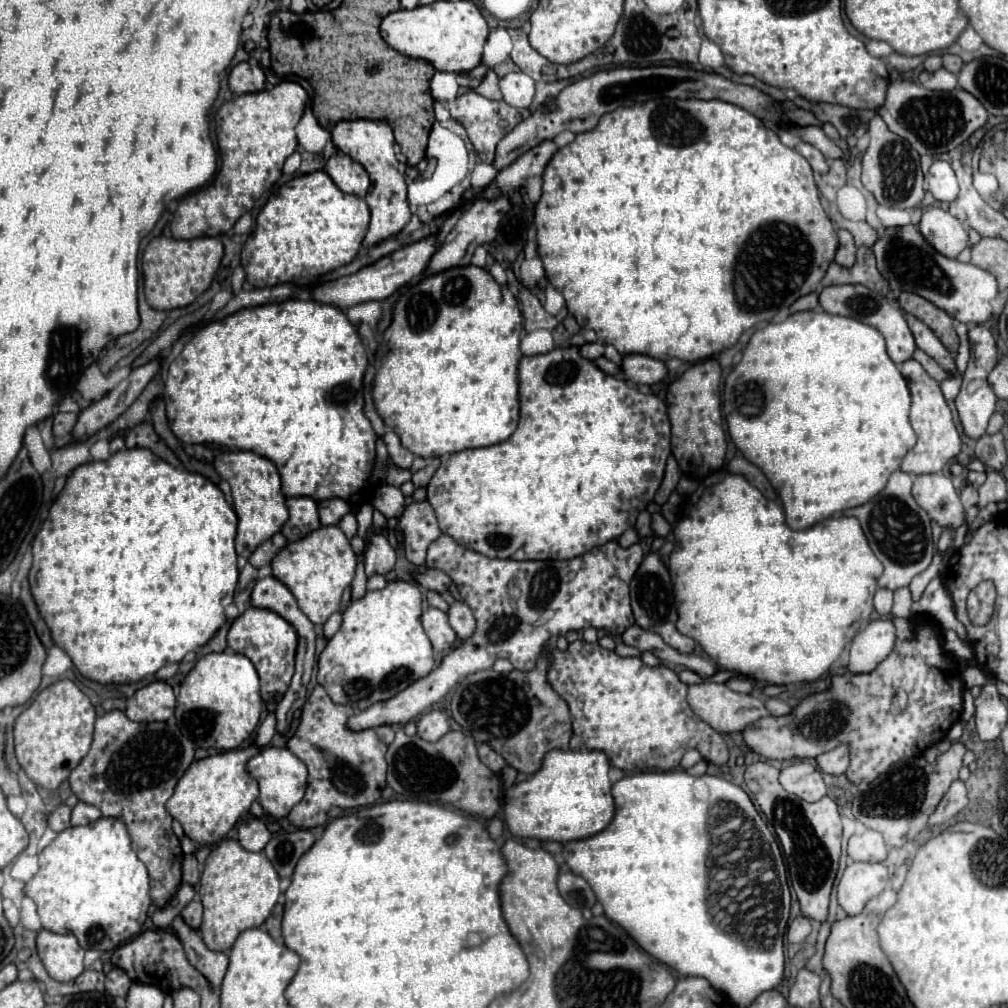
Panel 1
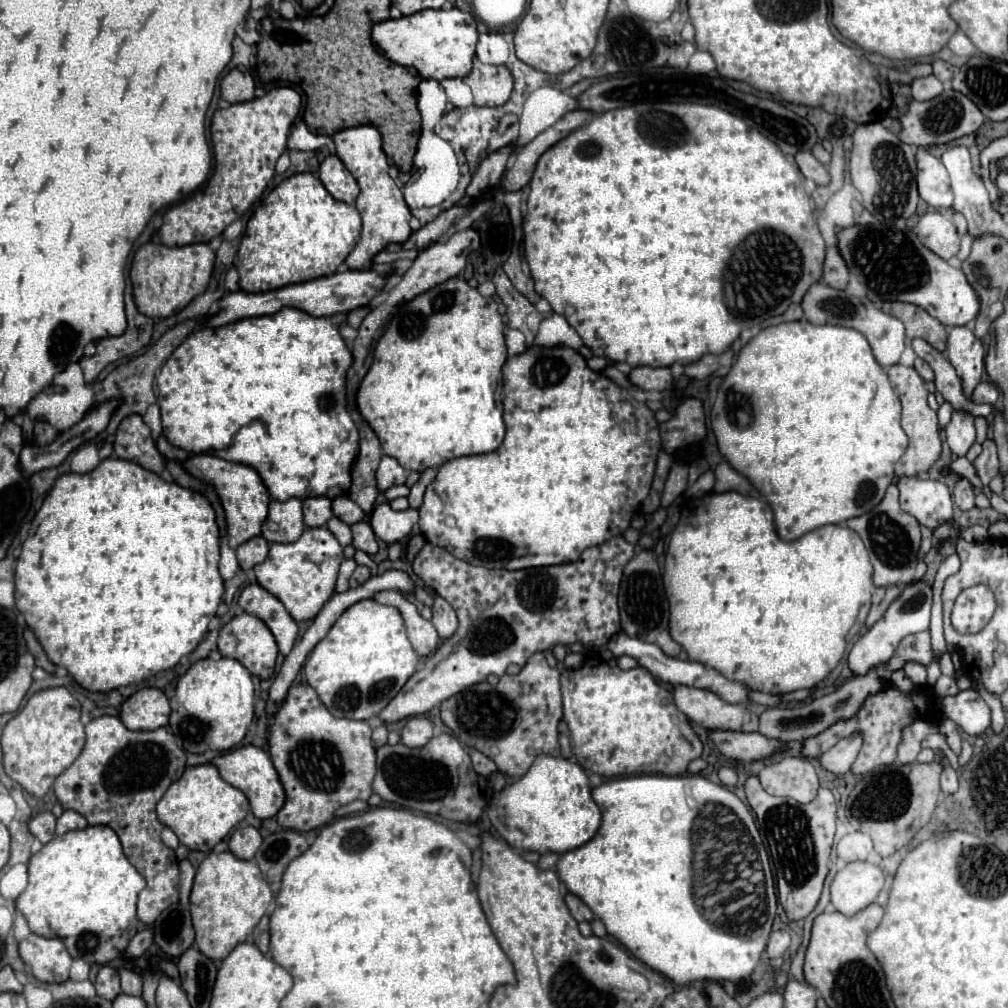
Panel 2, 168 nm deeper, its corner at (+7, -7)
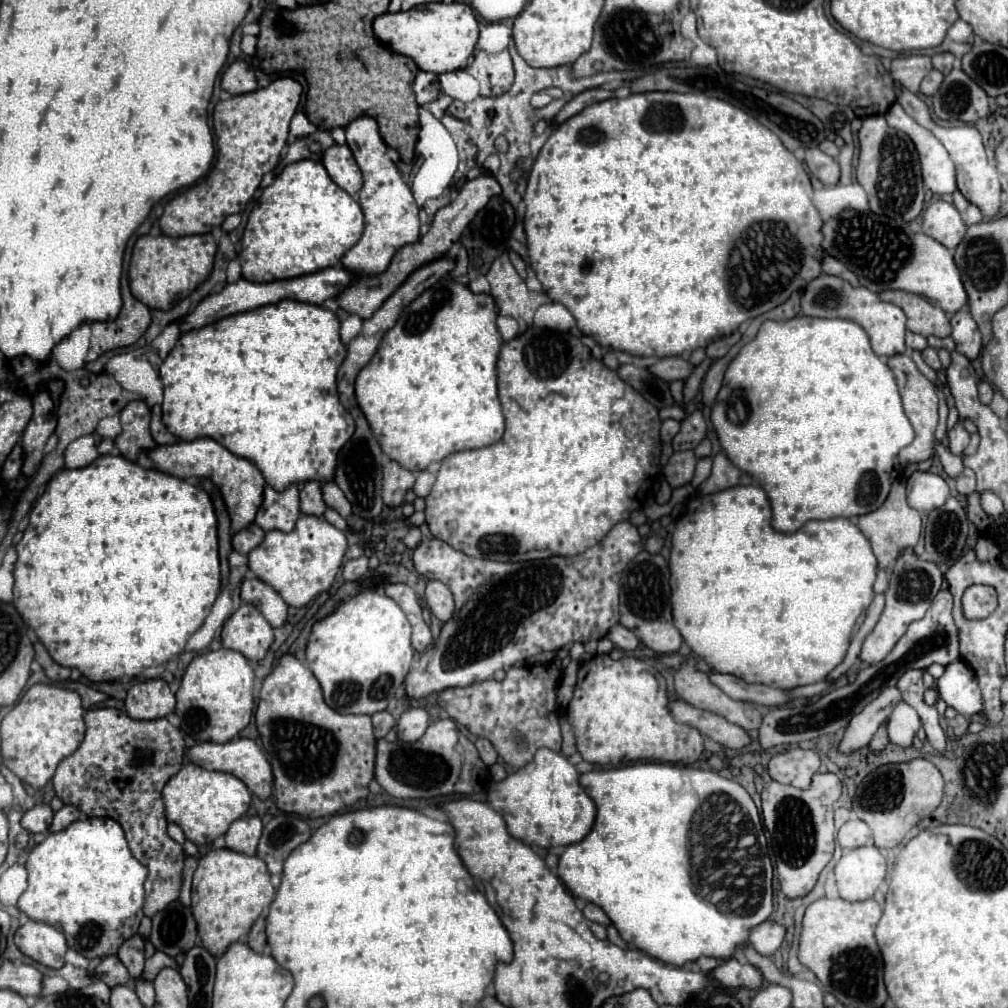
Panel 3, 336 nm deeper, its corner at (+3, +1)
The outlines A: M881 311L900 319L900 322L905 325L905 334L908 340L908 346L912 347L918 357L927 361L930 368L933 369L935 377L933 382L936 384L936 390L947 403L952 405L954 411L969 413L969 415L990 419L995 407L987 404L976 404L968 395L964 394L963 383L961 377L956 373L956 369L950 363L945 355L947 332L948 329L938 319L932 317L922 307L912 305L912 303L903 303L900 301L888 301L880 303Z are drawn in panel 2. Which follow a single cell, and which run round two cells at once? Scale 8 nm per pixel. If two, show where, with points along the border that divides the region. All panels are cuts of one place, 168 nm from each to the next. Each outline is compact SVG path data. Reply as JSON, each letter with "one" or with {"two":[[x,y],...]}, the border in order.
{"A":{"two":[[908,341],[916,337],[923,338],[944,353]]}}

